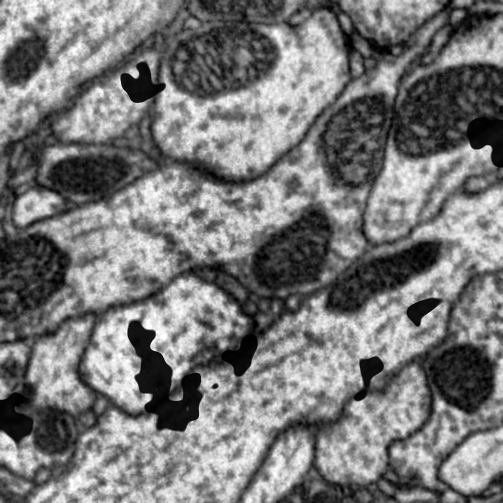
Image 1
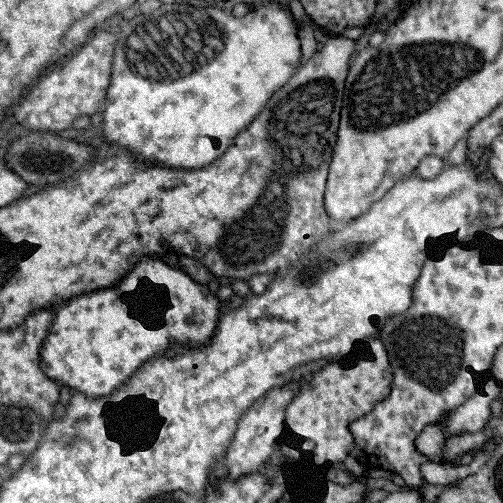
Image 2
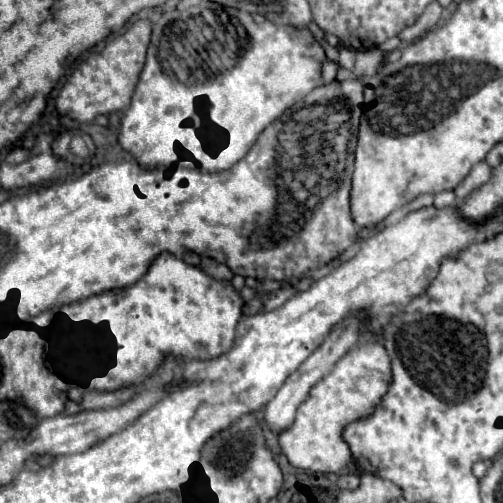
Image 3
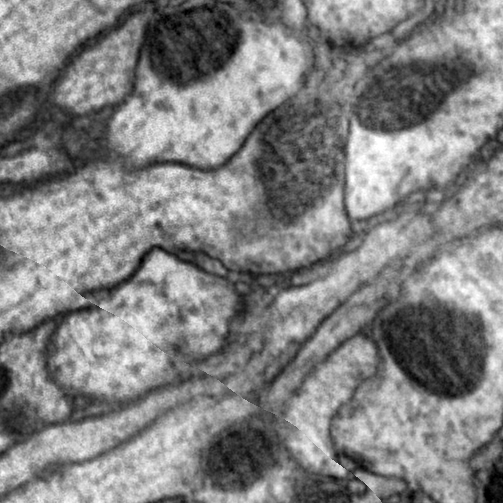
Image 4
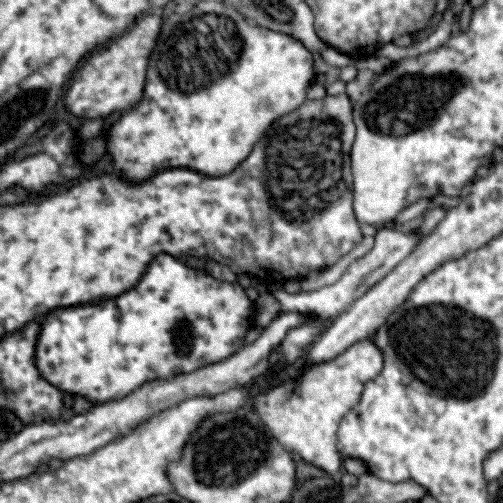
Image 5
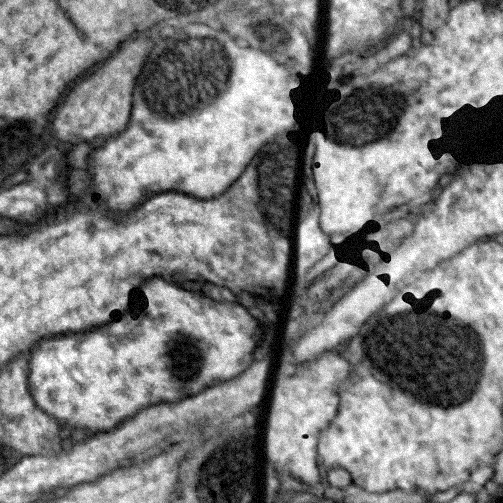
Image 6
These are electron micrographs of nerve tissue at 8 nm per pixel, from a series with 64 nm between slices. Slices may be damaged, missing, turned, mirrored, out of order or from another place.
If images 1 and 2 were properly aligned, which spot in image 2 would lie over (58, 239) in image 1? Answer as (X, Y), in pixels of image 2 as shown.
(17, 226)

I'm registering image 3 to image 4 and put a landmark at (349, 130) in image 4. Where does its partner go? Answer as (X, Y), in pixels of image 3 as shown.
(357, 135)

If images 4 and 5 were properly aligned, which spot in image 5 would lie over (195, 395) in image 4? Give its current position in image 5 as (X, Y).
(187, 390)

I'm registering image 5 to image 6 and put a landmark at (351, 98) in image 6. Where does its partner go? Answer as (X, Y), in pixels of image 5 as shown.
(393, 87)

